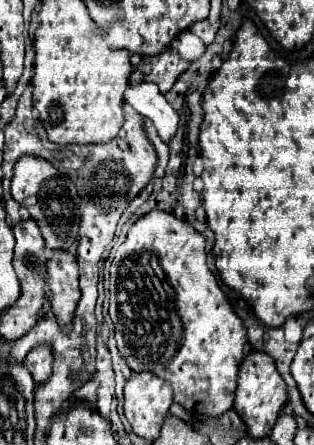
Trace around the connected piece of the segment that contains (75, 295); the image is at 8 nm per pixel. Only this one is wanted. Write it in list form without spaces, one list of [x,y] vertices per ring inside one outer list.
[[[54,251],[52,259],[46,263],[48,287],[52,291],[52,311],[60,325],[72,321],[74,309],[80,299],[78,289],[78,261],[70,251]]]

